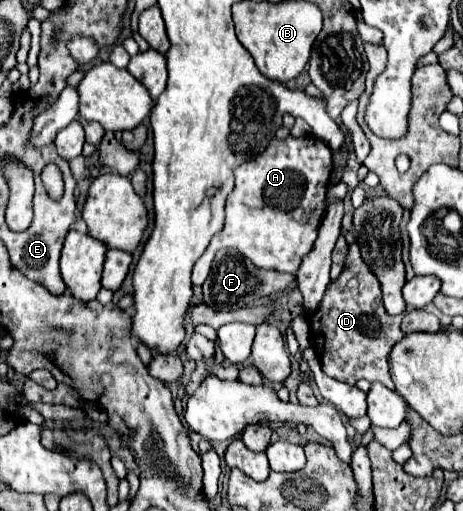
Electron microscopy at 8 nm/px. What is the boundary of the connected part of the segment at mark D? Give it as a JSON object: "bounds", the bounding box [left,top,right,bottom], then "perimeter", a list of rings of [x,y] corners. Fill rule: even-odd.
{"bounds":[308,243,404,389],"perimeter":[[[356,243],[348,249],[342,275],[338,277],[338,281],[328,285],[322,303],[308,319],[312,327],[312,343],[316,345],[322,371],[328,377],[348,385],[354,385],[358,379],[366,379],[370,383],[380,381],[388,389],[394,389],[386,357],[392,345],[404,335],[400,329],[400,317],[386,313],[382,305],[380,283],[376,281],[368,265],[364,265]]]}

